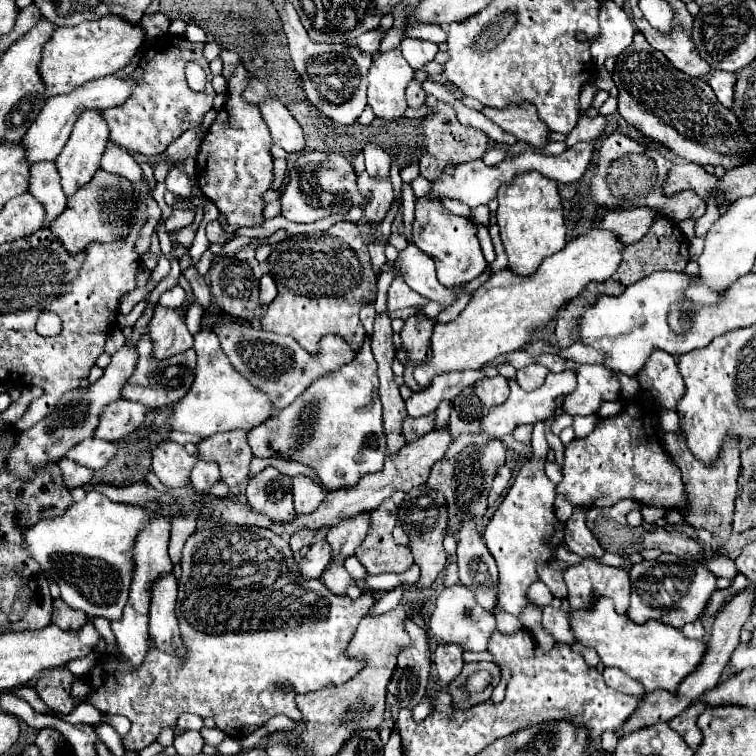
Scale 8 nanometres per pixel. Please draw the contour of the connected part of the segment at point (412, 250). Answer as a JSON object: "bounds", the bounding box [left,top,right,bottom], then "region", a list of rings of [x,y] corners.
{"bounds":[397,243,455,305],"region":[[[409,243],[409,247],[403,253],[399,253],[397,265],[401,267],[405,283],[413,291],[417,291],[419,295],[423,295],[427,299],[433,299],[433,301],[439,301],[443,305],[455,303],[453,291],[443,287],[437,281],[433,259],[429,255],[425,255],[423,251],[419,251],[415,247],[415,243]]]}

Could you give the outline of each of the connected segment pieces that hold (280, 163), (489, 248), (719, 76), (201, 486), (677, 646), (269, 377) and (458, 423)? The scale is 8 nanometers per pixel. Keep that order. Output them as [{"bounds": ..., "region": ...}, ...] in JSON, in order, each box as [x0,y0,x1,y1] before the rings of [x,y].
[{"bounds":[272,158,287,190],"region":[[[277,158],[273,161],[274,164],[274,181],[272,189],[277,190],[280,188],[283,179],[285,179],[285,173],[287,173],[287,163],[285,159]]]},{"bounds":[477,223,496,264],"region":[[[477,223],[477,237],[479,239],[485,260],[488,262],[488,264],[491,264],[496,258],[496,253],[487,225],[483,225],[483,223]]]},{"bounds":[707,71,737,107],"region":[[[711,71],[709,79],[707,79],[707,83],[715,91],[717,99],[725,107],[731,107],[731,103],[733,103],[733,85],[735,85],[735,81],[737,81],[737,75],[727,73],[727,71]]]},{"bounds":[191,455,221,491],"region":[[[195,455],[195,457],[197,457],[197,463],[191,469],[191,485],[197,491],[205,491],[205,489],[209,489],[211,485],[215,485],[221,479],[219,467],[217,467],[217,463],[205,461],[199,455]]]},{"bounds":[569,597,705,693],"region":[[[595,597],[591,607],[569,613],[571,631],[575,641],[583,647],[595,649],[603,667],[617,667],[635,681],[639,681],[647,693],[655,689],[675,691],[677,685],[697,667],[703,657],[705,643],[687,639],[679,629],[663,625],[659,621],[635,623],[627,615],[619,615],[613,609],[609,597]]]},{"bounds":[211,319,355,415],"region":[[[243,319],[223,321],[211,327],[211,331],[219,337],[221,349],[229,357],[231,365],[259,391],[267,393],[273,403],[273,415],[285,409],[293,399],[297,399],[319,375],[327,371],[337,371],[349,359],[355,359],[355,349],[341,335],[325,335],[319,341],[319,353],[311,355],[295,343],[289,335],[279,335],[263,329],[253,329],[251,323],[243,323]]]},{"bounds":[449,404,479,437],"region":[[[452,404],[449,419],[449,433],[451,433],[453,437],[457,437],[459,433],[477,433],[477,431],[479,431],[479,421],[474,420],[469,422],[461,419]]]}]

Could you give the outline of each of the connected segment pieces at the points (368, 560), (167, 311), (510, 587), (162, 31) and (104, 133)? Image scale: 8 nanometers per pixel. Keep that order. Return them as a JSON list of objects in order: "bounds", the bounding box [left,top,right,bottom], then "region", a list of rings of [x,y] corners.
[{"bounds":[355,499,413,575],"region":[[[385,499],[375,511],[371,511],[371,529],[359,545],[359,551],[355,551],[355,557],[369,575],[405,573],[413,565],[409,547],[397,545],[391,535],[395,523],[397,507],[391,499]]]},{"bounds":[151,299,193,359],"region":[[[189,299],[179,307],[157,307],[151,319],[151,339],[153,357],[165,359],[173,353],[187,351],[193,345],[193,335],[185,325],[185,313],[189,309]]]},{"bounds":[483,423,565,617],"region":[[[535,423],[533,427],[533,455],[523,463],[519,469],[507,497],[491,517],[483,541],[491,549],[491,555],[495,557],[499,565],[499,607],[503,611],[519,617],[527,607],[543,609],[529,601],[527,589],[531,583],[539,579],[537,575],[537,565],[539,563],[549,563],[553,559],[553,549],[563,543],[563,531],[565,523],[559,521],[553,513],[553,499],[557,495],[557,485],[551,483],[543,471],[545,457],[549,451],[545,433],[543,433],[543,423]]]},{"bounds":[141,13,171,39],"region":[[[157,13],[157,15],[145,15],[141,19],[141,25],[147,33],[147,39],[155,39],[155,37],[163,37],[167,35],[169,31],[169,25],[171,25],[171,19],[163,13]]]},{"bounds":[55,109,109,197],"region":[[[97,109],[81,111],[81,115],[75,121],[69,141],[65,143],[61,155],[55,161],[57,169],[61,173],[61,185],[63,185],[63,191],[67,197],[71,197],[81,185],[85,185],[95,175],[95,171],[99,169],[99,161],[101,161],[107,141],[109,141],[109,127],[107,127],[103,113],[99,113]]]}]

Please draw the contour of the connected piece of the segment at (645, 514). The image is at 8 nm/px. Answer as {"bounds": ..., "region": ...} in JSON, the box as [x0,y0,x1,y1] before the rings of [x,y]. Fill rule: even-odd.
{"bounds":[641,506,669,524],"region":[[[642,506],[641,514],[645,521],[649,524],[655,523],[658,519],[663,518],[669,509],[665,509],[664,507],[648,507]]]}

